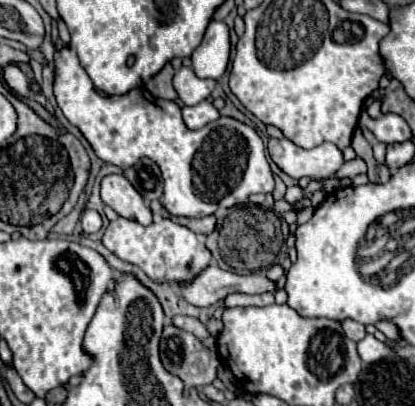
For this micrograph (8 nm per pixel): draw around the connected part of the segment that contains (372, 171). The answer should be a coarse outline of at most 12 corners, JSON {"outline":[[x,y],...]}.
{"outline":[[361,128],[355,130],[351,146],[367,162],[371,182],[377,182],[377,162]]}

